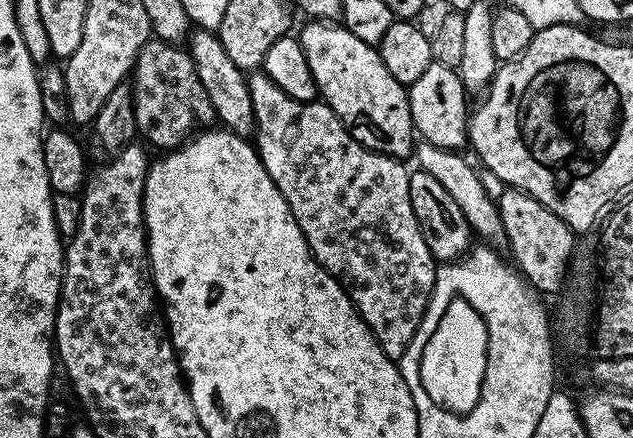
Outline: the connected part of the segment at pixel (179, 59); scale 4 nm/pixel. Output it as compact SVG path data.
M150 38L133 63L131 86L133 116L140 138L145 138L146 144L162 147L162 152L168 153L188 143L198 128L212 124L217 118L211 97L207 97L207 89L203 89L203 81L199 81L195 65L184 46Z

